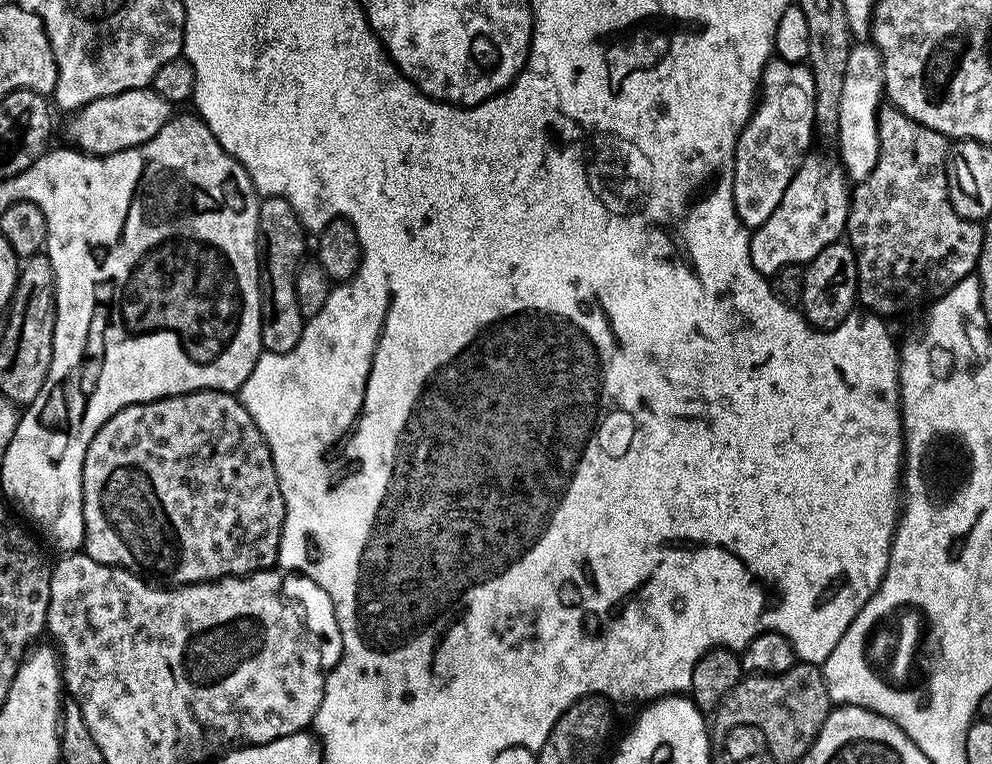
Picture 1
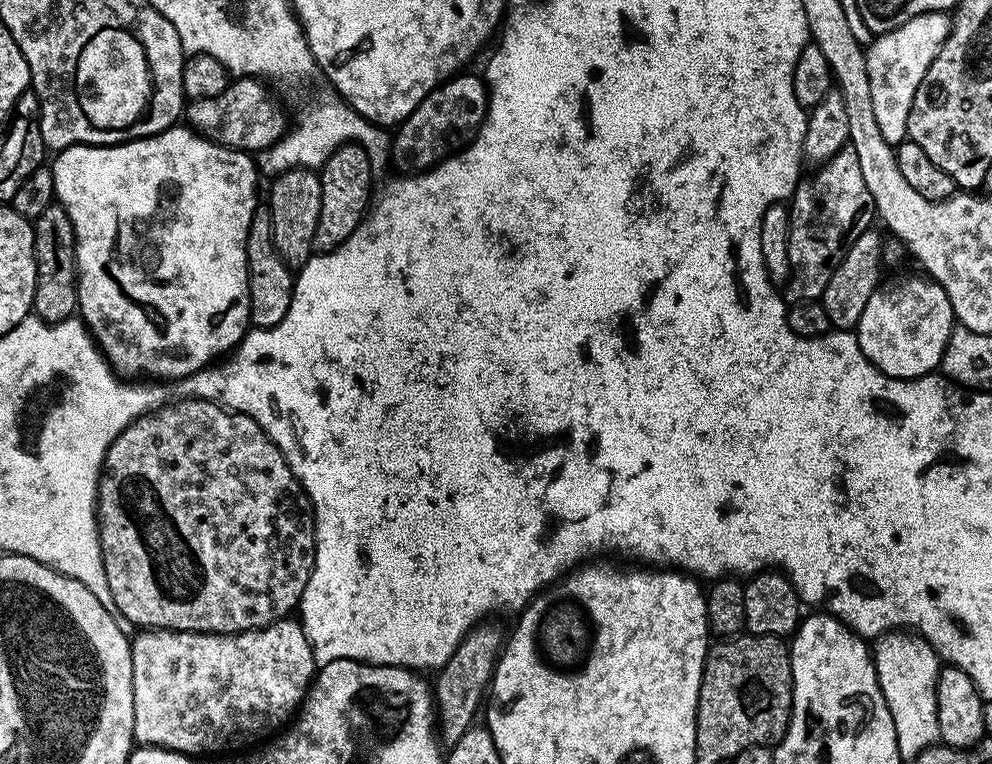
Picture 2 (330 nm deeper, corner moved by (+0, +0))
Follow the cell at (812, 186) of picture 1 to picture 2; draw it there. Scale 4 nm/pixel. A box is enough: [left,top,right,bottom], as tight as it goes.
[782,146,876,304]

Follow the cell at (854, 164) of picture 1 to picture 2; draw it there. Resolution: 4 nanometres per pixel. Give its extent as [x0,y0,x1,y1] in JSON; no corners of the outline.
[866,12,949,146]

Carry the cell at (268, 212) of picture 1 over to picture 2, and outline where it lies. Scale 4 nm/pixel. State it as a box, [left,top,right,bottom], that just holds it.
[246,206,293,328]

